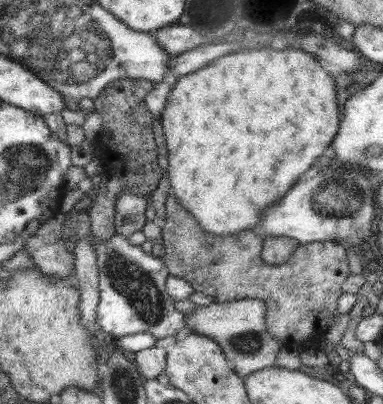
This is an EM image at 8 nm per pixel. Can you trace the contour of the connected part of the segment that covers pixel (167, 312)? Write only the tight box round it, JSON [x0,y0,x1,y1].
[89,232,186,340]

